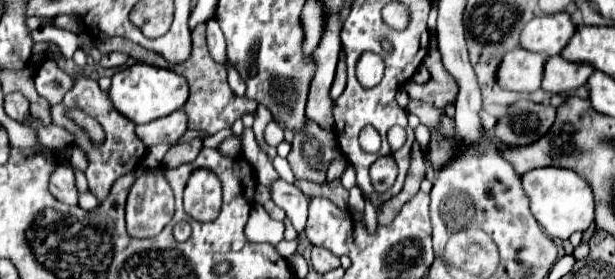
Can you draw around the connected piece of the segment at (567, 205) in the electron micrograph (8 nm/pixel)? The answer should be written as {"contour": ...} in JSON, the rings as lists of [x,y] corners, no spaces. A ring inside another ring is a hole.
{"contour":[[[535,168],[521,176],[523,188],[531,200],[531,212],[541,228],[559,240],[567,240],[573,232],[585,232],[593,224],[595,196],[591,184],[577,172],[569,168]]]}

